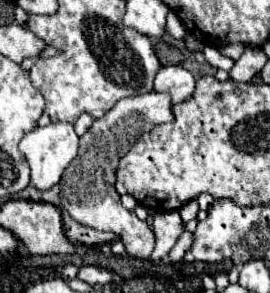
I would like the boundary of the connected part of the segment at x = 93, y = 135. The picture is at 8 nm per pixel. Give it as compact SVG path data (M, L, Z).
M152 91L146 95L120 99L80 137L80 151L60 179L60 201L70 217L90 229L116 233L122 239L130 257L150 257L154 249L154 231L132 211L122 207L120 195L114 189L114 171L118 167L118 159L126 155L126 151L136 143L138 135L150 131L160 123L168 123L170 119L174 119L174 115L170 95L166 93Z

